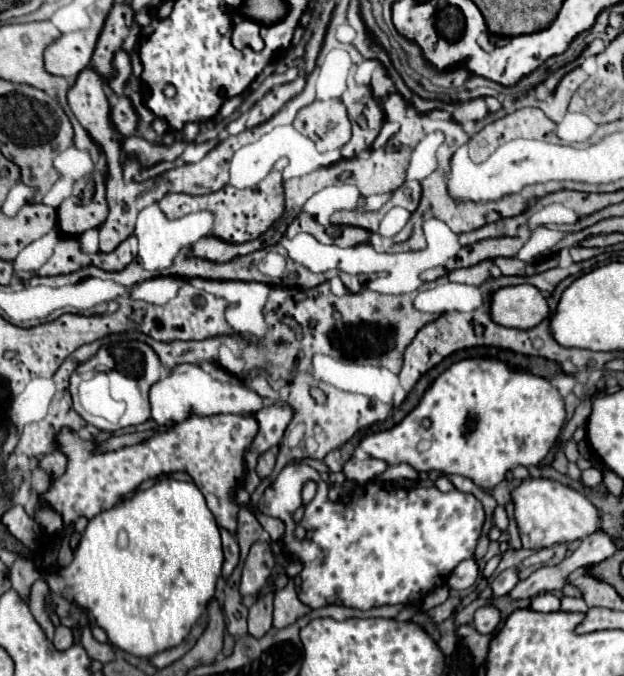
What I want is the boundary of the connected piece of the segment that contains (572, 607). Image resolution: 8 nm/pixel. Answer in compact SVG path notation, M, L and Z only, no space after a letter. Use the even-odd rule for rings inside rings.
M564 597L564 599L562 599L562 609L564 609L564 611L580 611L580 613L586 613L586 611L588 611L588 605L586 605L582 599Z

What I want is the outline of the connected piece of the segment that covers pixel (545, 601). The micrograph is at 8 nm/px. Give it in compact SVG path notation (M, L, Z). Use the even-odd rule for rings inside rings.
M540 593L536 597L532 597L532 603L530 603L530 609L534 611L558 611L560 609L560 599L552 593Z

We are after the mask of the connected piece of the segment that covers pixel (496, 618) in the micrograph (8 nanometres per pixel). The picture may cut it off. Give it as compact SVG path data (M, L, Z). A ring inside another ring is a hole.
M486 605L486 607L480 607L476 613L474 613L474 627L480 631L480 633L494 633L494 629L498 627L500 623L500 611L492 605Z

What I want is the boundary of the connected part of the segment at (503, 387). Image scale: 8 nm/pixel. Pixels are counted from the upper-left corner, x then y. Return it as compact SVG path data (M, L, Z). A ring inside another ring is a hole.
M470 357L440 373L414 411L392 429L366 435L360 449L392 465L408 463L416 471L438 469L468 477L478 487L496 487L514 467L538 465L554 447L564 419L564 399L546 379L530 371L514 371L496 357ZM422 419L430 419L432 425L424 429Z

